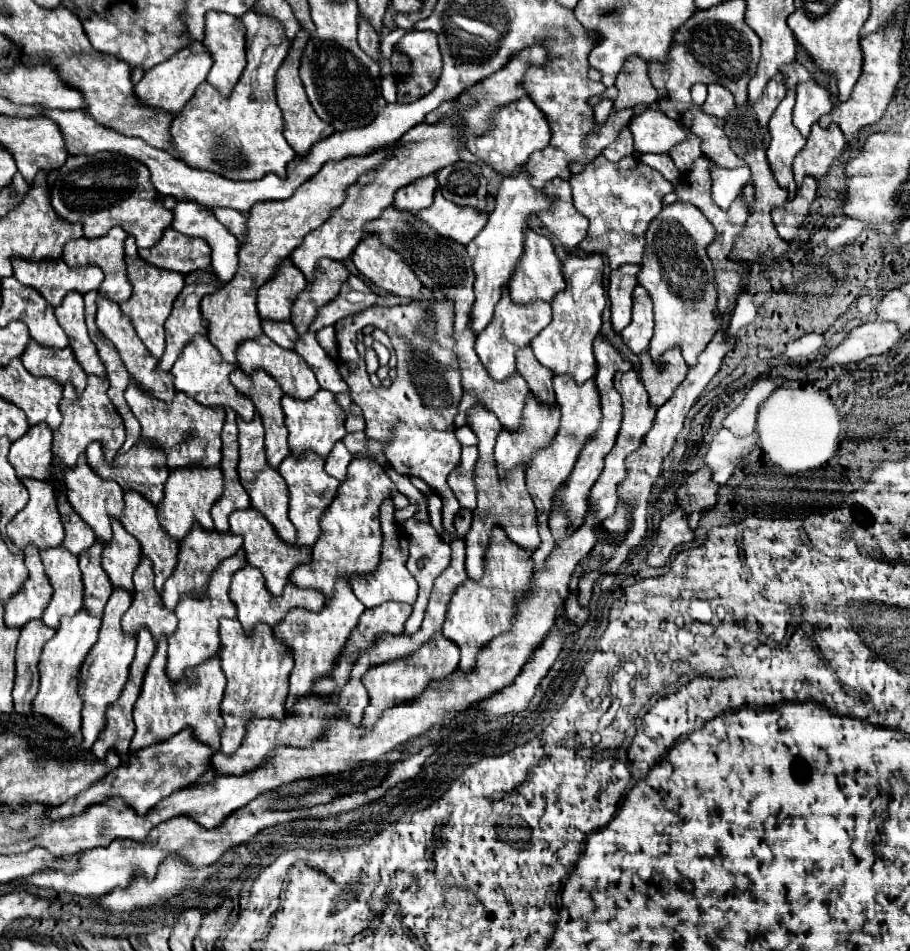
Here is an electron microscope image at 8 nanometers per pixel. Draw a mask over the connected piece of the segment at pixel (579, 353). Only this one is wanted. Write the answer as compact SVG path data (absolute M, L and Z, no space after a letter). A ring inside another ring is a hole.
M600 253L588 257L568 255L562 261L566 291L554 295L554 299L550 301L554 311L552 323L544 327L532 341L532 351L544 367L554 371L554 375L570 373L576 383L584 383L596 375L596 357L592 353L592 343L602 327L602 311L606 307L602 271L604 271L604 257Z

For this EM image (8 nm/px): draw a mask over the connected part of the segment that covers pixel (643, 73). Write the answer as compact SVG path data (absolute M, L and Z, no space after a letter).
M636 55L628 57L622 71L616 77L618 99L614 101L616 109L628 109L638 103L652 105L656 103L654 85L648 79L648 63Z

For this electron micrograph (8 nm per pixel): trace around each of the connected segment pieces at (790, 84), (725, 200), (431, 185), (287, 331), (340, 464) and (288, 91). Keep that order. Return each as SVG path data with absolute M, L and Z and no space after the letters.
M798 62L782 65L780 72L786 77L787 90L796 90L798 83L807 81L811 78L807 69Z
M714 165L712 167L712 199L716 201L718 207L728 209L748 181L750 181L750 169L746 165L738 169L722 169Z
M426 175L422 179L416 179L414 183L406 185L406 187L400 187L394 195L394 205L400 209L400 211L412 211L412 213L418 213L420 209L428 207L432 203L432 197L434 197L434 191L438 187L438 181L436 181L436 175Z
M262 321L262 331L274 339L280 347L294 349L294 343L298 341L298 333L292 323L272 323L272 321Z
M338 441L334 445L334 449L330 451L330 455L326 457L326 473L336 477L338 481L346 479L346 467L352 461L352 453L346 449L346 445L342 441Z
M298 31L298 35L294 37L294 41L290 43L290 51L284 59L284 63L280 65L278 73L276 73L276 103L278 107L282 109L282 115L284 115L284 137L288 141L288 145L298 153L298 155L306 155L310 151L310 147L314 143L318 143L320 139L326 139L328 135L334 133L334 127L326 121L322 121L316 111L312 109L308 97L306 97L306 91L302 87L302 81L298 77L298 67L300 67L300 55L304 51L304 45L306 45L306 39L308 39L308 33L306 31Z

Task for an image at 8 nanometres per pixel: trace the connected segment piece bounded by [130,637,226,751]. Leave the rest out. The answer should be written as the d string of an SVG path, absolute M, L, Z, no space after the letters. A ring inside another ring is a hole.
M162 637L156 645L156 653L148 665L142 693L134 707L134 723L136 723L136 735L132 739L130 749L150 747L162 739L170 739L174 733L192 727L194 735L208 743L210 747L218 749L220 743L220 731L222 731L222 715L220 715L220 701L224 695L226 677L220 667L220 657L214 655L206 663L198 667L188 667L184 671L184 677L174 681L166 675L166 639Z

